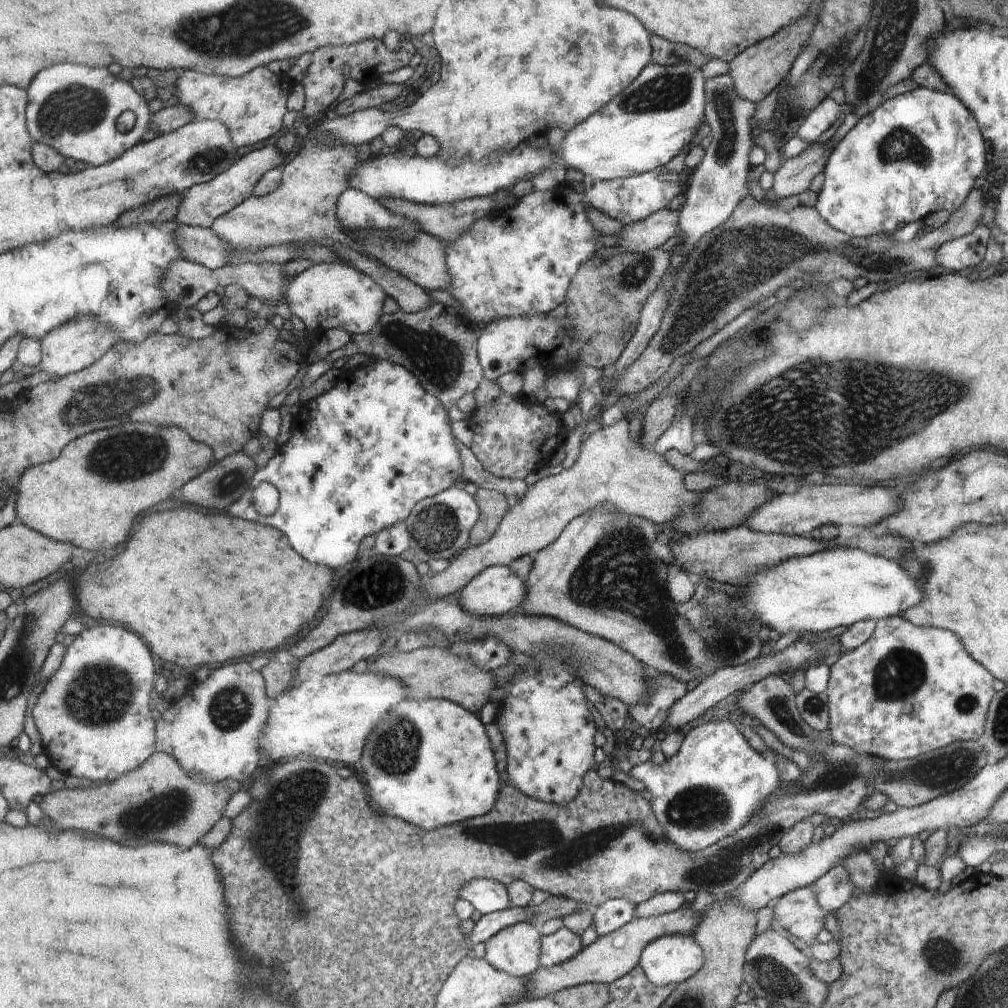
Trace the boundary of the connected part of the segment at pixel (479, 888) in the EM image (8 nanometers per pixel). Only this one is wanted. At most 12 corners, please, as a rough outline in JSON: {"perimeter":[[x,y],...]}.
{"perimeter":[[492,879],[466,881],[460,899],[482,915],[512,905],[507,887]]}

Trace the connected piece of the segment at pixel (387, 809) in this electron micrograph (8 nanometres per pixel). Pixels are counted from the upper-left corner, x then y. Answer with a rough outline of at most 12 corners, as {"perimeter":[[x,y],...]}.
{"perimeter":[[406,698],[362,772],[382,814],[431,831],[501,786],[458,703]]}

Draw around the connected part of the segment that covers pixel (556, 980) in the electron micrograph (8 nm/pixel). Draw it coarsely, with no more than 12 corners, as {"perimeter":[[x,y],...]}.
{"perimeter":[[702,912],[634,917],[570,961],[540,966],[522,999],[636,969],[649,942],[692,933]]}

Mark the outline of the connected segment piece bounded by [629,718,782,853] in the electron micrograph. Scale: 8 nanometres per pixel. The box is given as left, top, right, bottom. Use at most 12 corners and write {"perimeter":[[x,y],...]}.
{"perimeter":[[731,721],[690,729],[629,774],[667,839],[696,853],[782,784]]}

